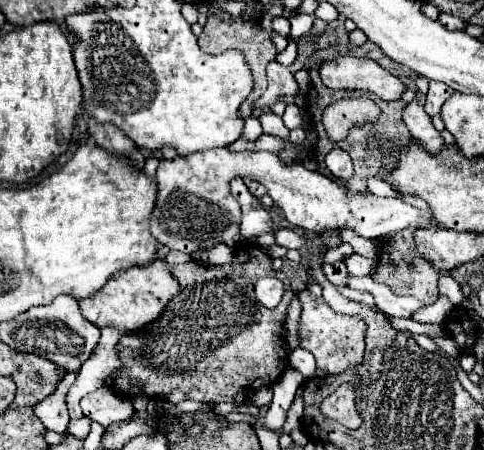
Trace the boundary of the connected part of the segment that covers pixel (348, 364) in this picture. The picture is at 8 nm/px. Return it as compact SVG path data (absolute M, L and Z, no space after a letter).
M308 290L300 294L302 300L302 316L298 326L298 340L300 346L314 354L316 358L316 376L330 376L330 374L342 374L346 370L356 372L362 364L364 356L364 336L366 336L366 324L360 322L360 318L354 316L340 316L336 314L322 298L312 300Z

